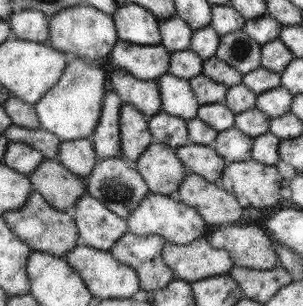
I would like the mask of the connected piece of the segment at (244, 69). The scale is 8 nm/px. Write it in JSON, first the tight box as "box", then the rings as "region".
{"box":[214,29,261,75],"region":[[[241,29],[220,35],[214,56],[245,75],[260,66],[261,46]]]}

